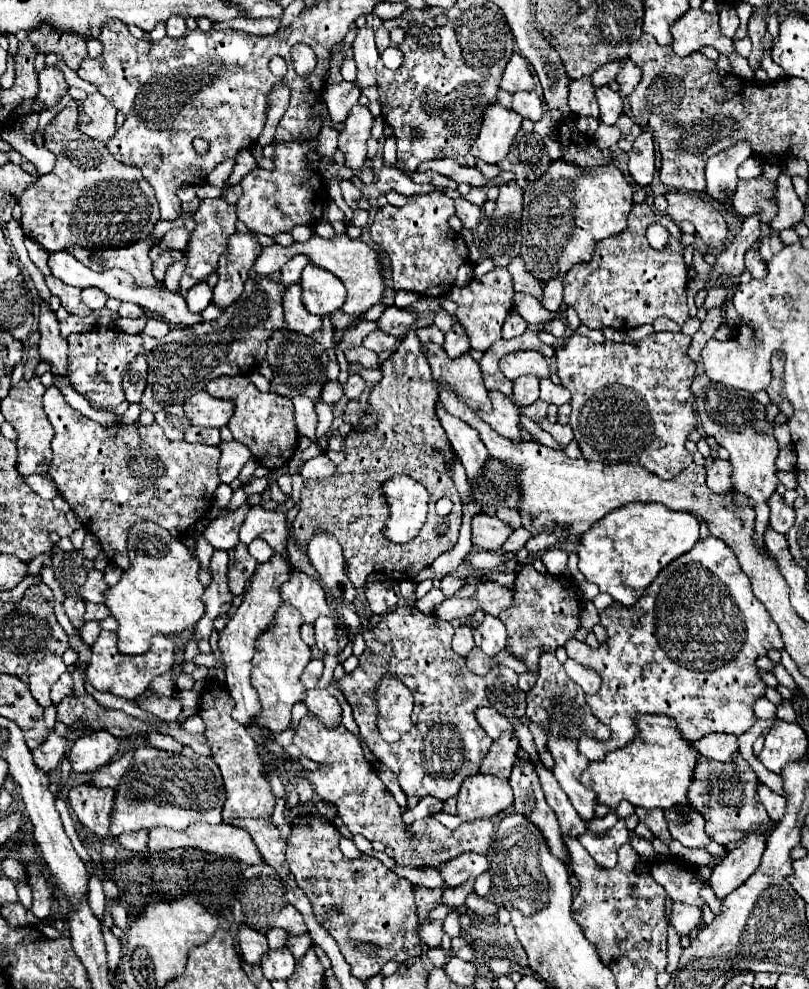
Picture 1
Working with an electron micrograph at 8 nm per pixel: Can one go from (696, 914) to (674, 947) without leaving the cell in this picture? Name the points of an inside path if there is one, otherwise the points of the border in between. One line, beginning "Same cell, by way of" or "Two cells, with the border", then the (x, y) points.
Two cells, with the border (673, 901), (673, 905), (671, 908), (671, 924), (680, 937)

